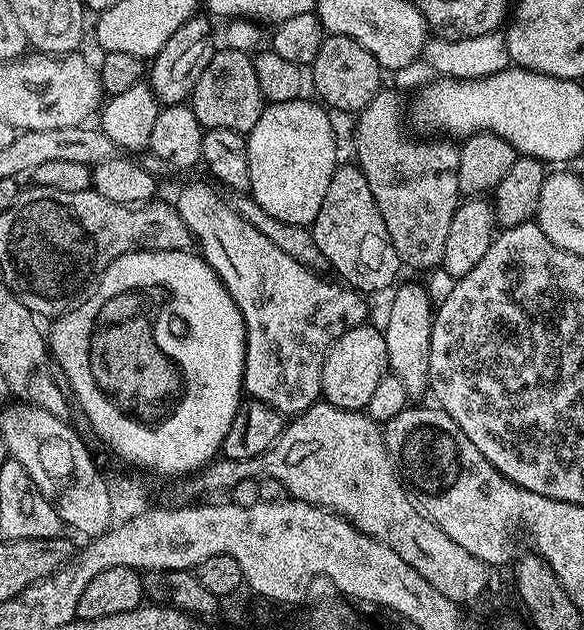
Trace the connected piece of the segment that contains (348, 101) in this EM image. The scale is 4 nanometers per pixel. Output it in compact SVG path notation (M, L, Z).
M328 33L324 37L317 56L311 62L309 73L311 73L311 78L309 74L310 85L312 82L316 92L319 93L318 101L326 104L332 111L358 112L364 110L373 100L373 96L378 94L381 89L381 83L379 83L381 67L378 60L357 40L353 40L347 35Z

